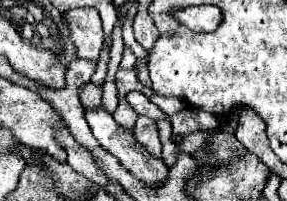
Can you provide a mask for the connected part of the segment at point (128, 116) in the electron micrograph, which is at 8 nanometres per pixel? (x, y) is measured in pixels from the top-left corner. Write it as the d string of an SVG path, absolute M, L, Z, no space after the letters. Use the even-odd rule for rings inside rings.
M122 98L118 102L118 106L116 111L112 113L114 115L114 119L118 121L118 123L122 123L124 127L134 127L134 123L136 123L136 117L138 117L138 113L130 107L130 103L127 102L126 98Z

